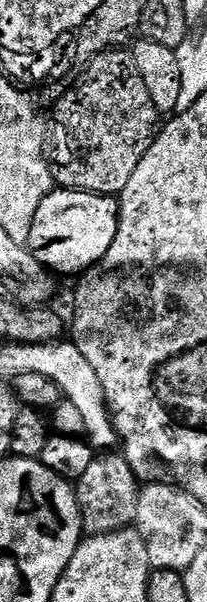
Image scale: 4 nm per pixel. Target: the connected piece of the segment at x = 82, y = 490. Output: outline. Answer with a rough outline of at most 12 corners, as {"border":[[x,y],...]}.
{"border":[[121,453],[76,481],[83,532],[127,530],[140,481]]}

